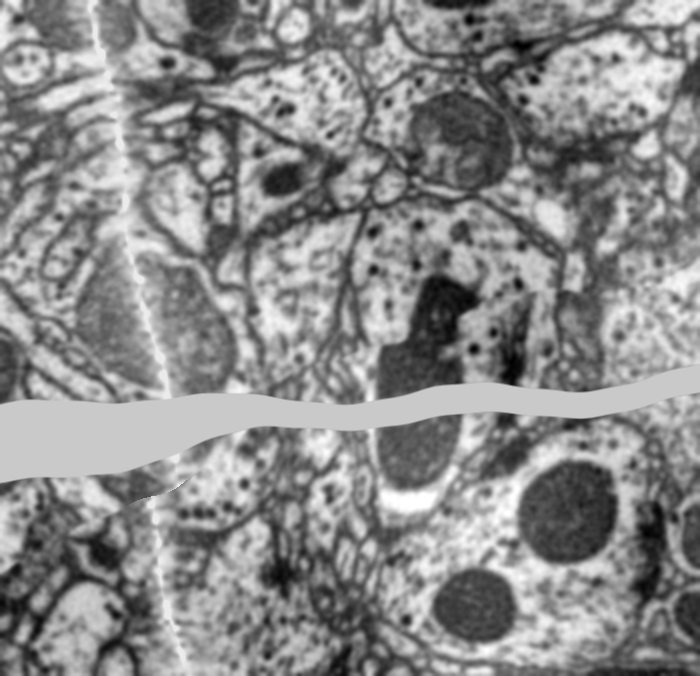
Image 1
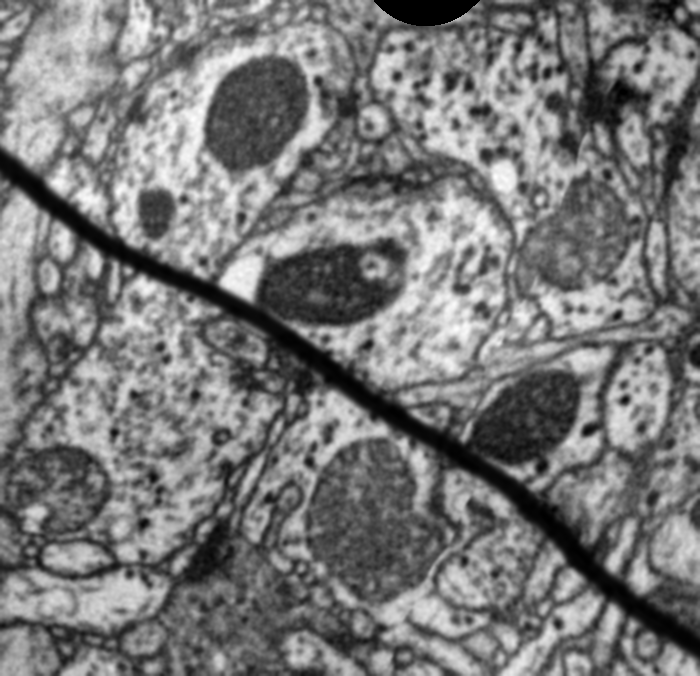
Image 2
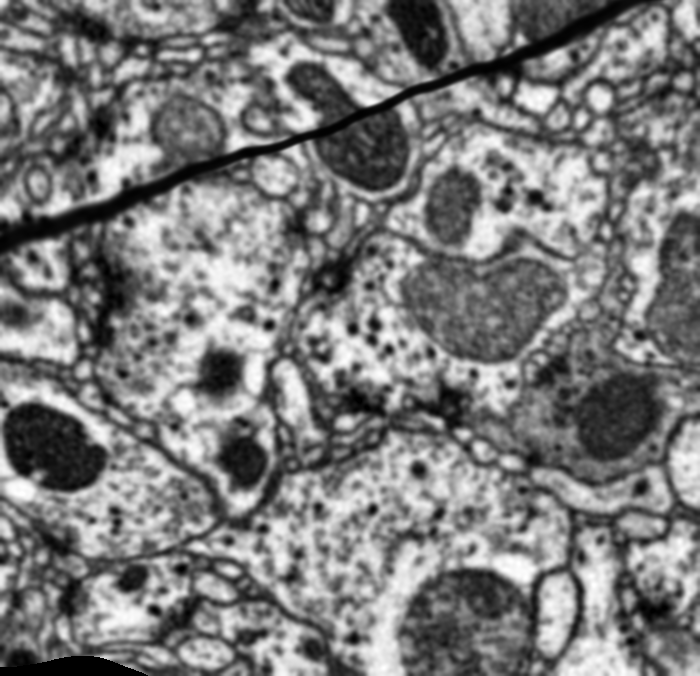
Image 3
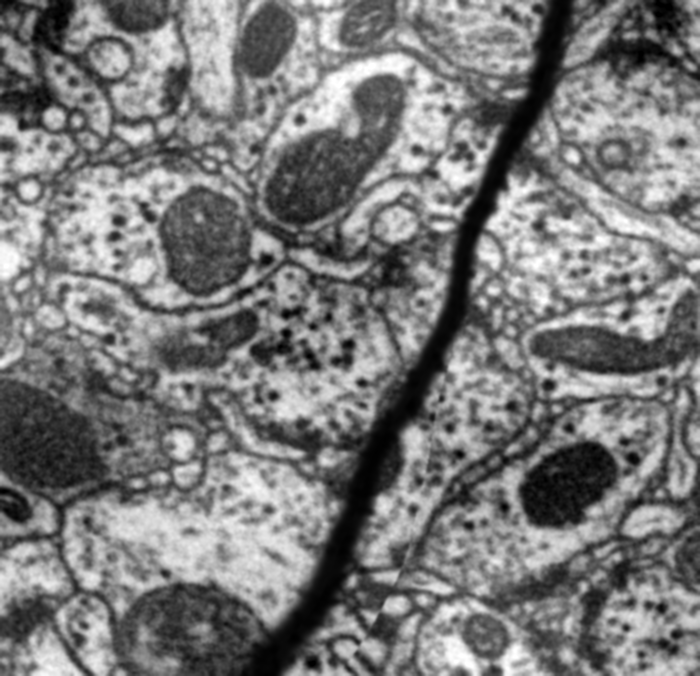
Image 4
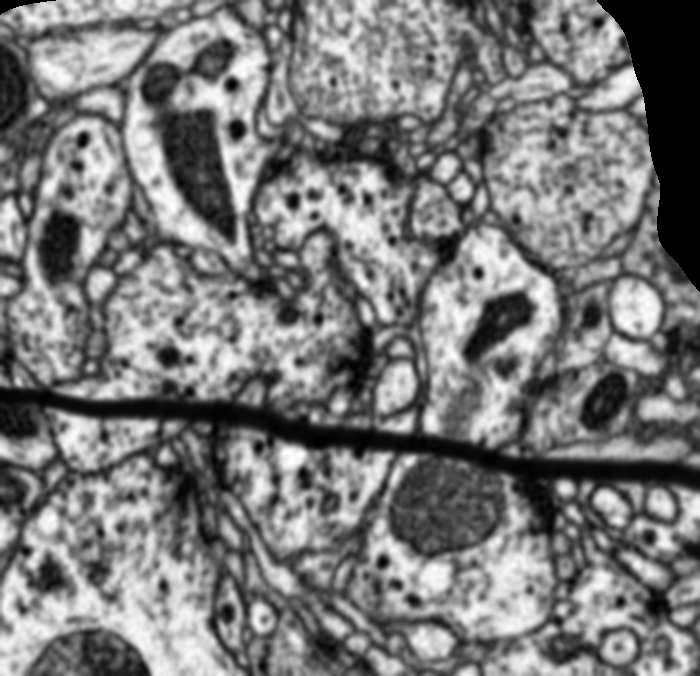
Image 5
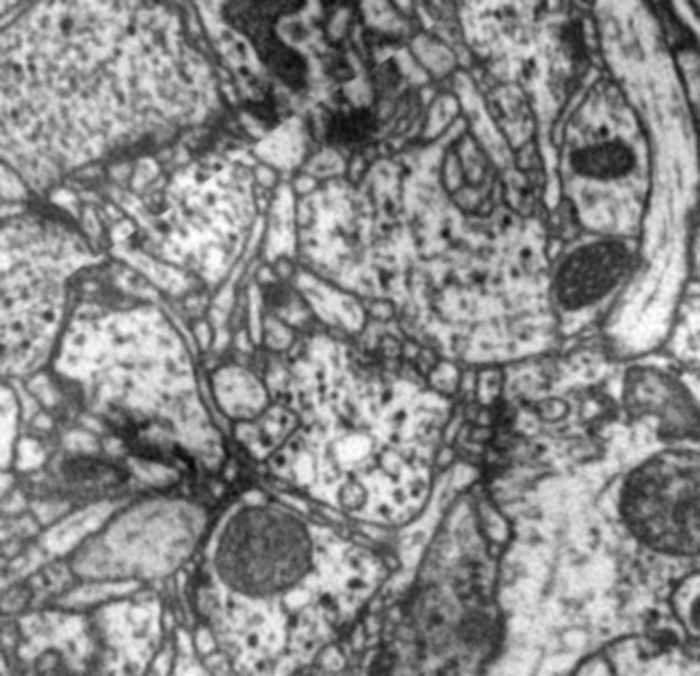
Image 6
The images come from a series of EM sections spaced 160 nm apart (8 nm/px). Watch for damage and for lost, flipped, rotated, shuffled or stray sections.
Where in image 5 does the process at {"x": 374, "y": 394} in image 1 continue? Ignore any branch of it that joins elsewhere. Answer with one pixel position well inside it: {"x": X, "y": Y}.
{"x": 182, "y": 341}

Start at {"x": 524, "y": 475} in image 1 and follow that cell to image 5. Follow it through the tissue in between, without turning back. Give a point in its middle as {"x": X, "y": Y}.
{"x": 83, "y": 189}

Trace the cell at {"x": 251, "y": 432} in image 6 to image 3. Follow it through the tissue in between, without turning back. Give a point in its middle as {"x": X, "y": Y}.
{"x": 185, "y": 145}

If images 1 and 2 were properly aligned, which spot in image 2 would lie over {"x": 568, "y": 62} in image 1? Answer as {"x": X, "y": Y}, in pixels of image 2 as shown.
{"x": 667, "y": 104}

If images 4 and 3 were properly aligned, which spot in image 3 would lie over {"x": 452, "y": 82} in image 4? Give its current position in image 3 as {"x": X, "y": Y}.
{"x": 232, "y": 58}

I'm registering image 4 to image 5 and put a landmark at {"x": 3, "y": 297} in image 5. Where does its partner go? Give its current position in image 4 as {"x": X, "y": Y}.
{"x": 559, "y": 559}

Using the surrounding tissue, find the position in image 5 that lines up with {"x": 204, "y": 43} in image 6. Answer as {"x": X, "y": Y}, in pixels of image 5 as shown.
{"x": 263, "y": 76}

